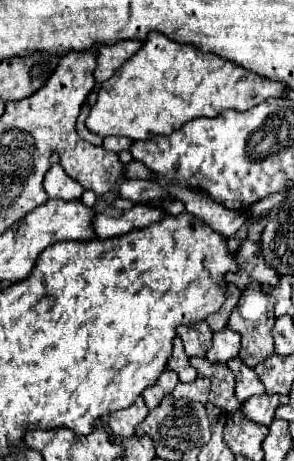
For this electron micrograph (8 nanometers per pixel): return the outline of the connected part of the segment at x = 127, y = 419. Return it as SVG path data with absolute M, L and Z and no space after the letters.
M139 396L129 408L117 410L117 412L113 412L113 414L109 416L109 428L111 428L115 434L119 434L121 438L131 438L131 436L135 434L137 426L145 420L147 412L149 412L149 410L147 410L143 398Z

